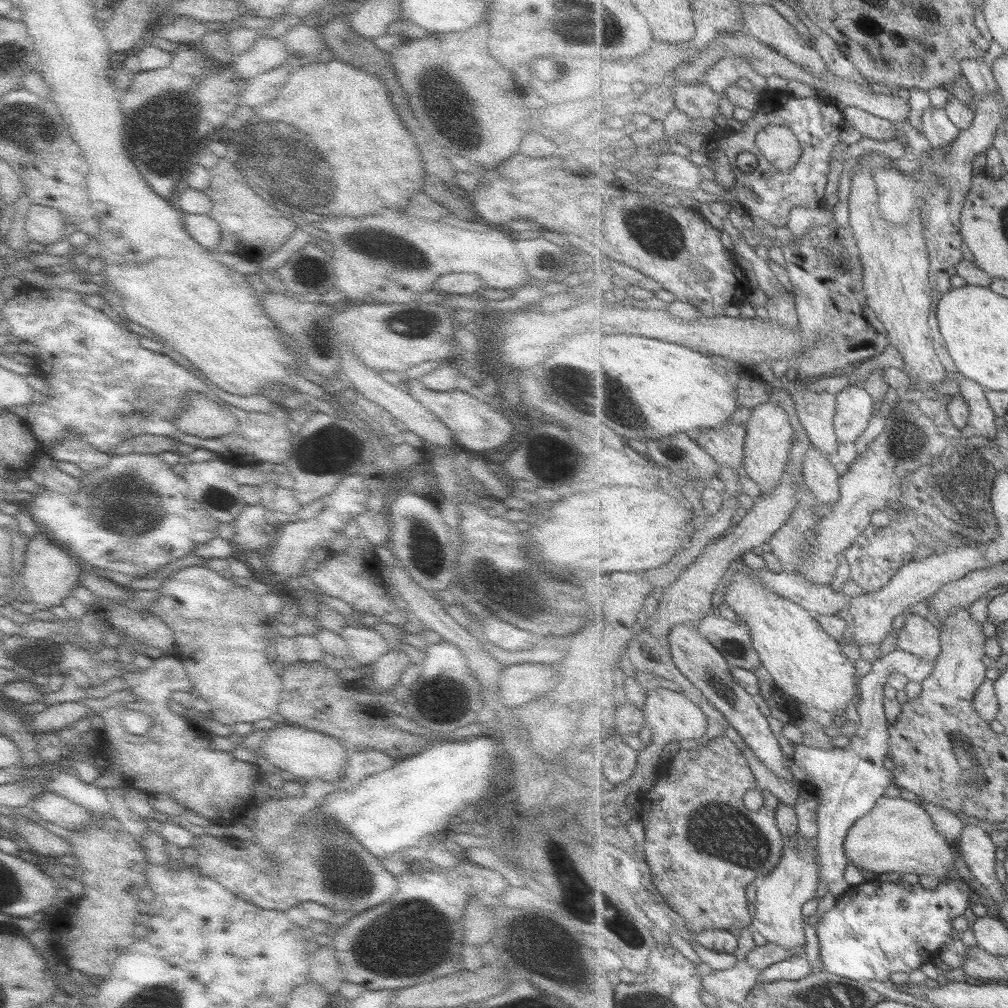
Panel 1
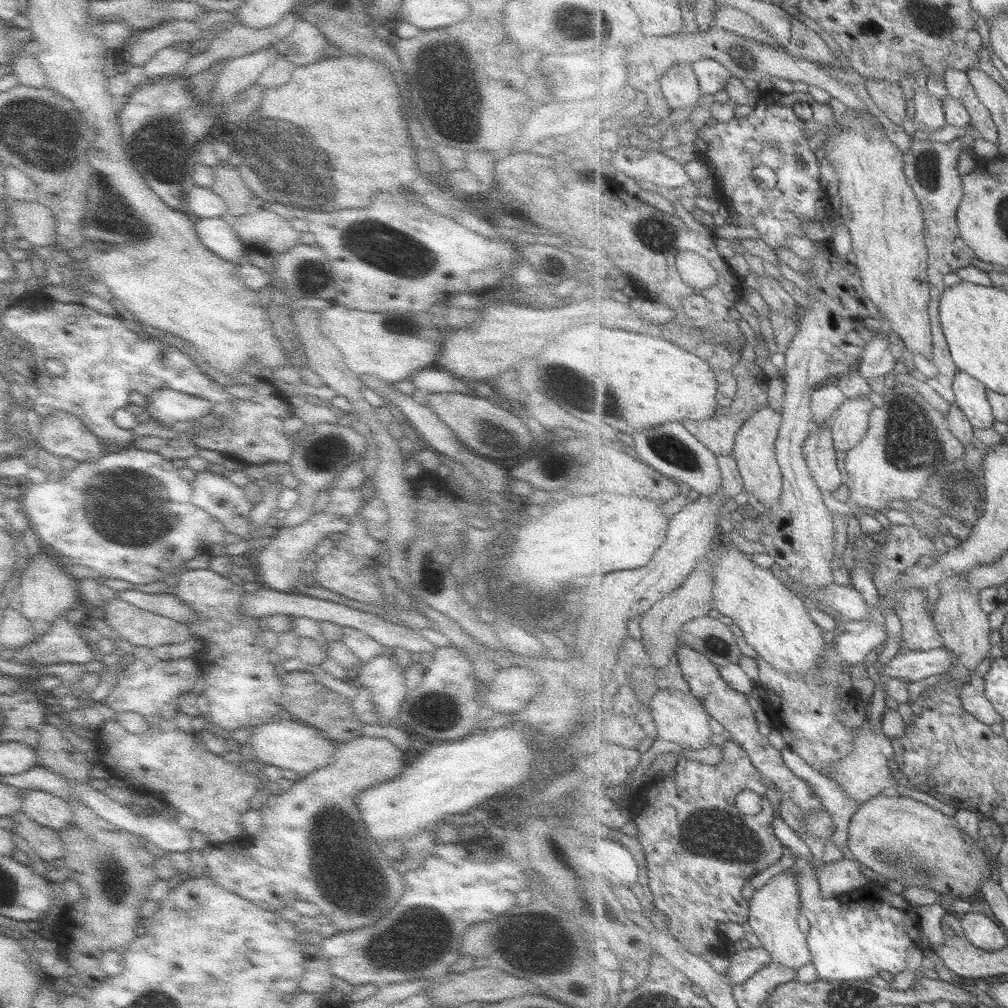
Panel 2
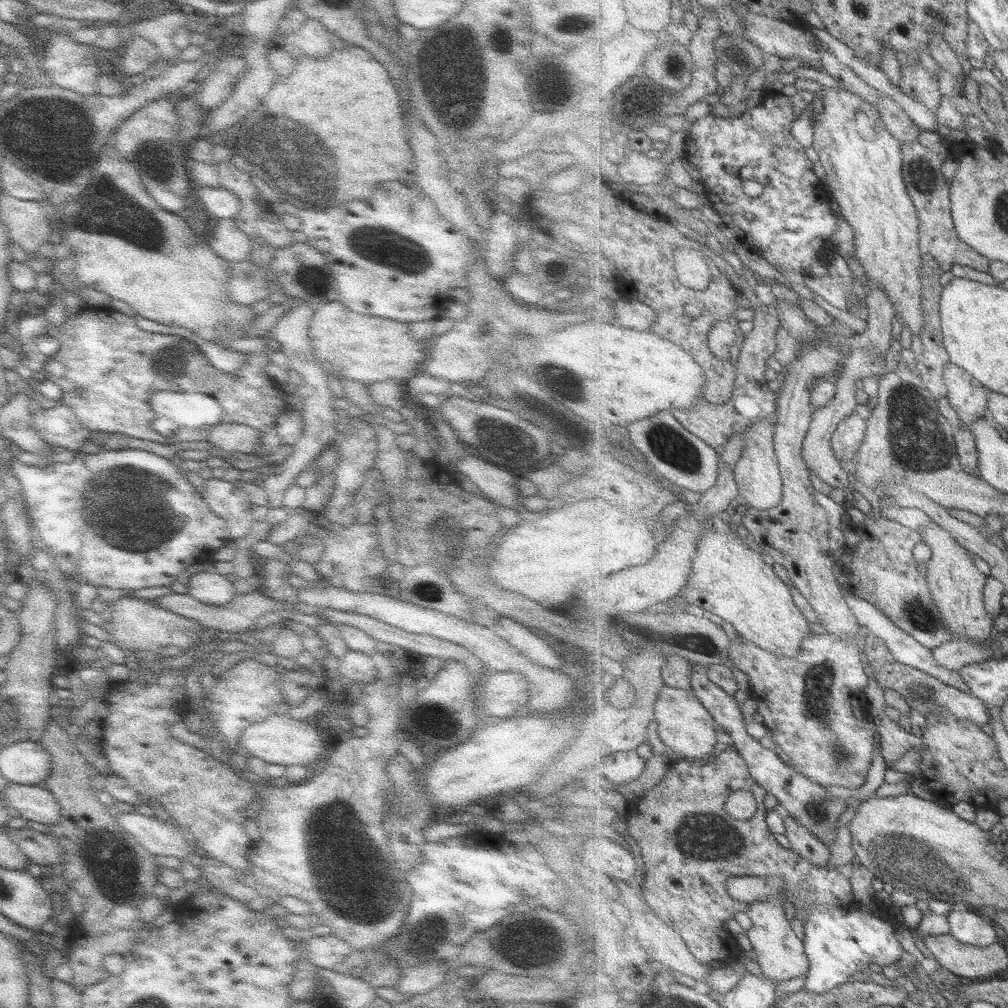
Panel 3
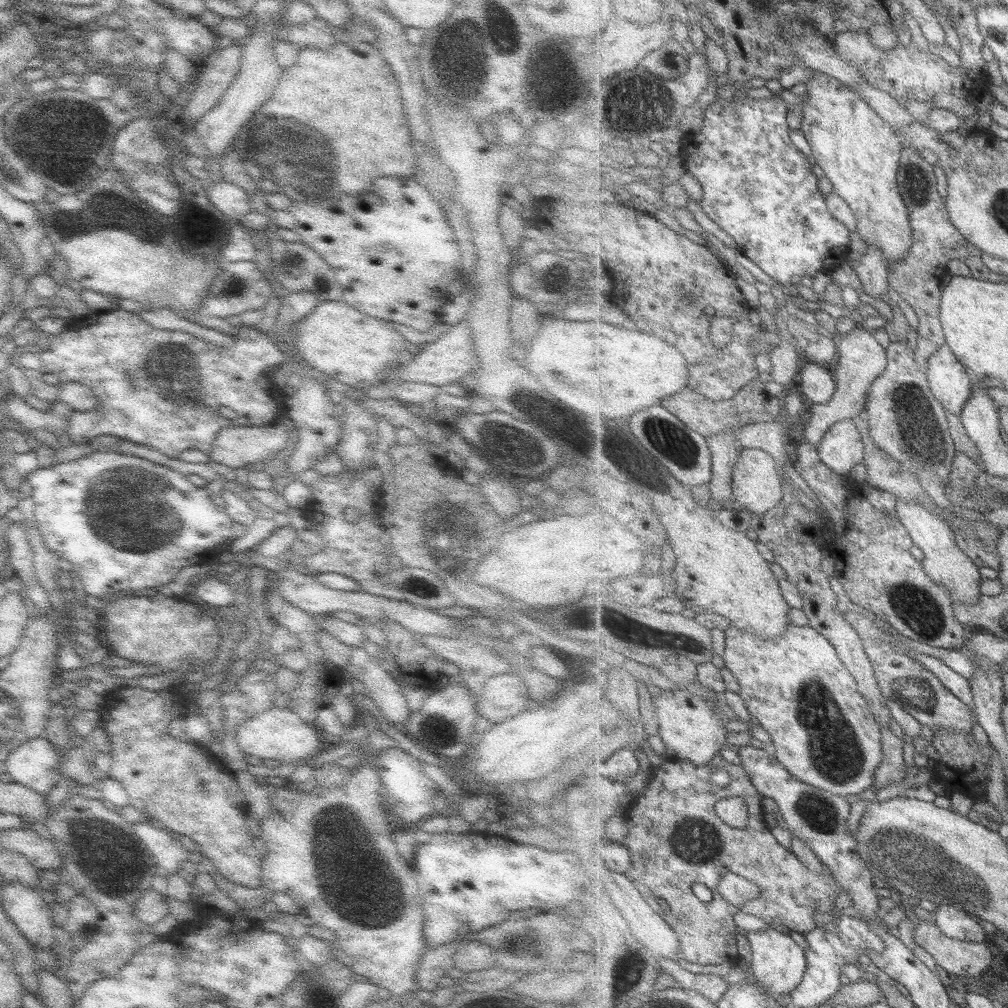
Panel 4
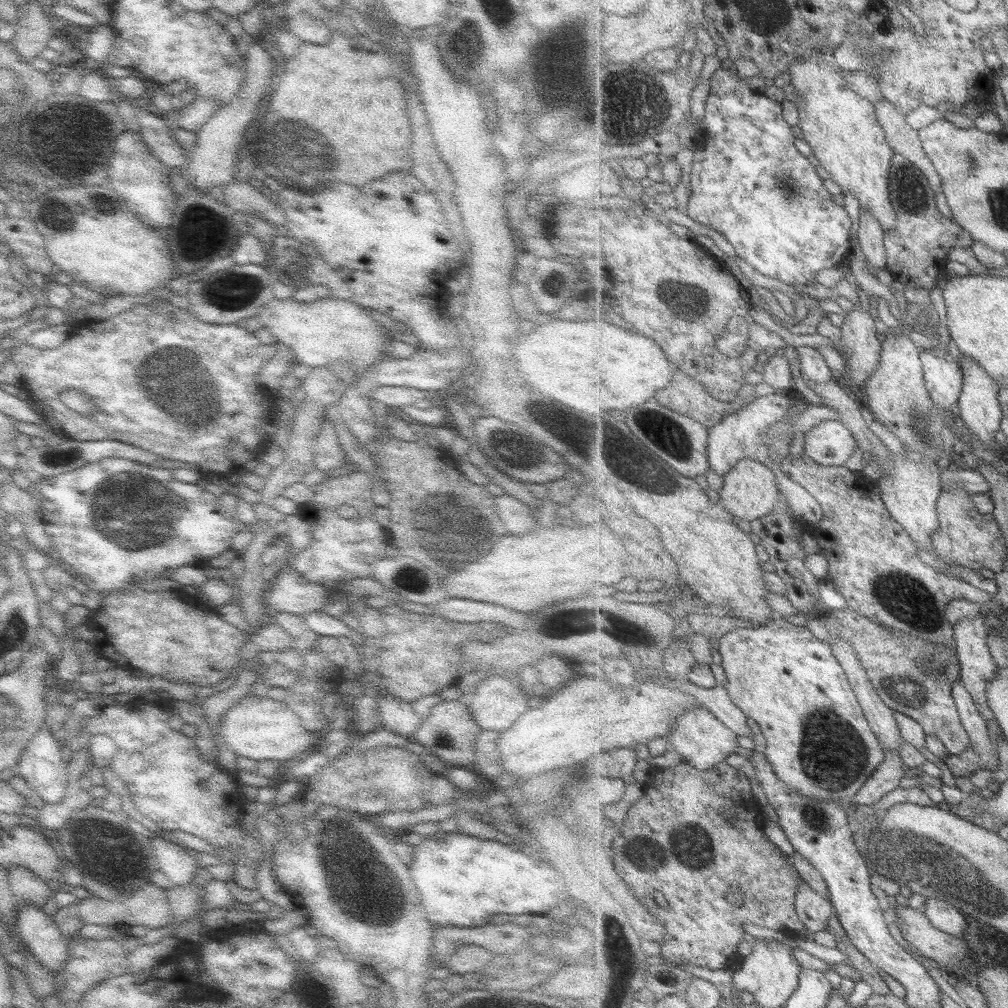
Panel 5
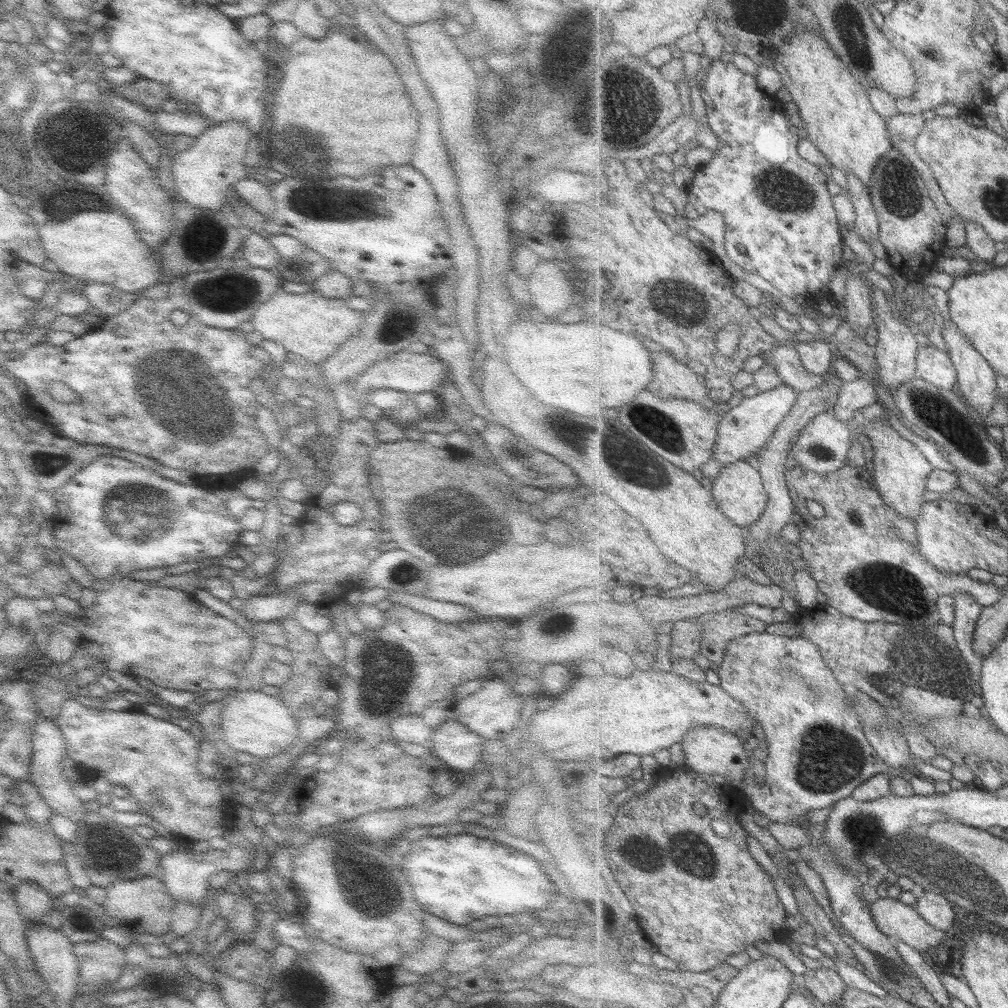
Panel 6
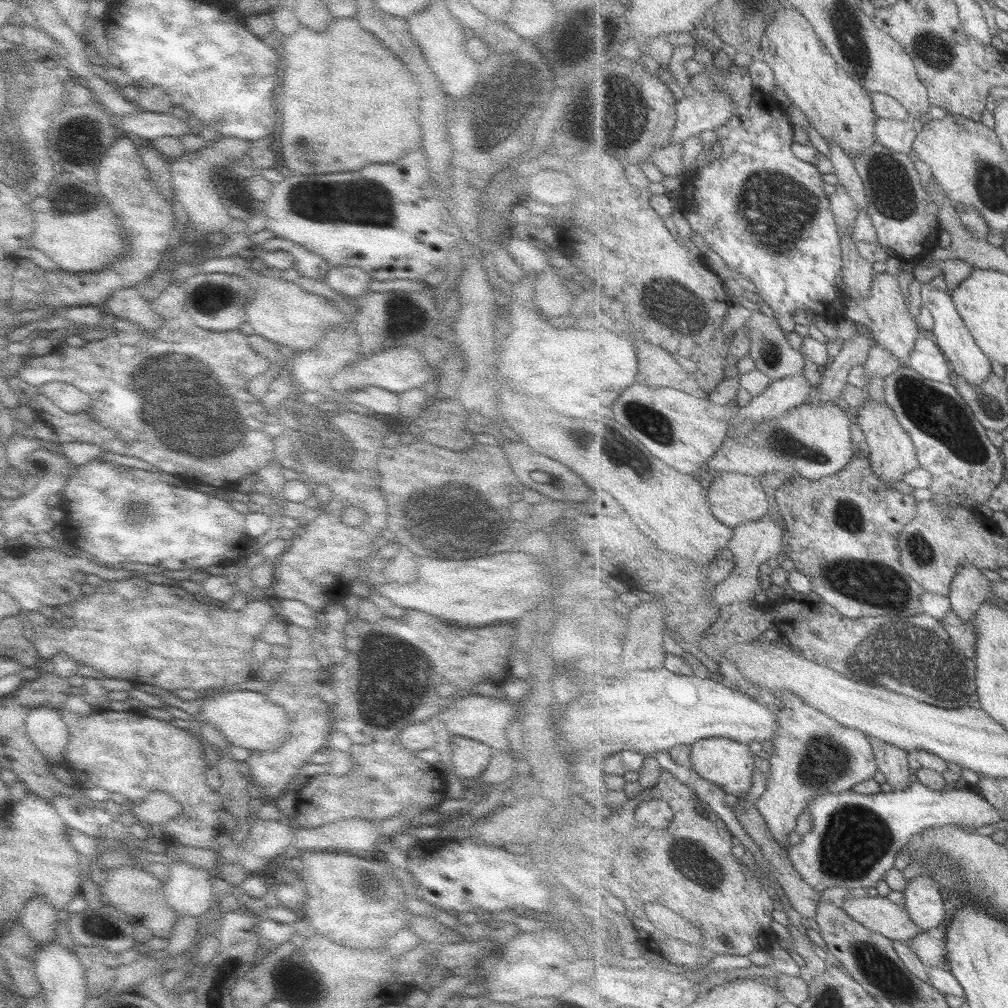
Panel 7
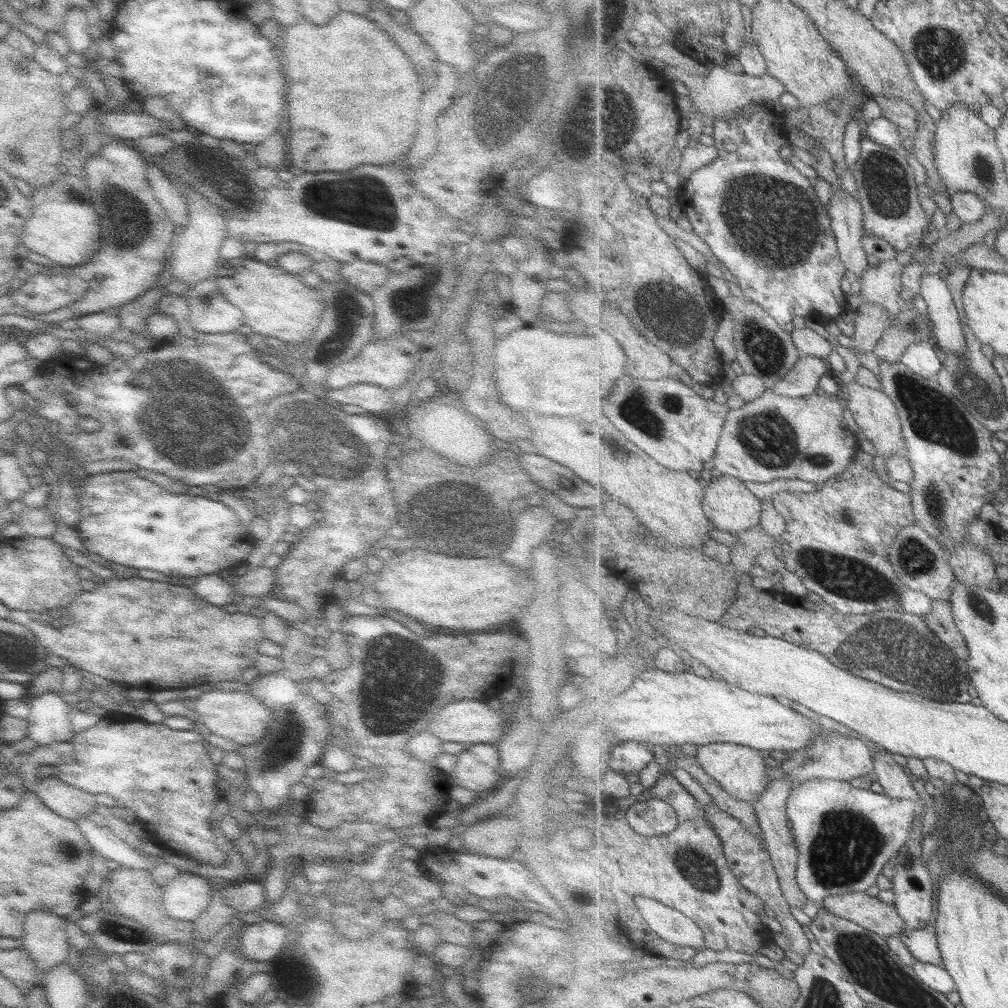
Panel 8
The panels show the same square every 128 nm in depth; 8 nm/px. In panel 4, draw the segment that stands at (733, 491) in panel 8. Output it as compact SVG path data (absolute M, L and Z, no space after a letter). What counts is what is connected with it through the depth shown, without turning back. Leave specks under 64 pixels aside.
M745 449L739 452L733 471L734 501L751 513L765 514L774 509L779 503L782 503L785 496L784 484L777 472L779 468L779 461L764 450Z

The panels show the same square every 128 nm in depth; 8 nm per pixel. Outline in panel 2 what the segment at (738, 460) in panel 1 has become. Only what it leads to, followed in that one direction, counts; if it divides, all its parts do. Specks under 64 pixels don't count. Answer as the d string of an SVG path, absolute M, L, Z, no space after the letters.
M741 360L732 366L734 375L738 380L738 393L734 403L728 407L720 407L711 420L684 420L684 428L694 433L703 444L707 445L718 456L732 456L734 454L734 444L736 436L741 427L749 420L749 417L758 410L769 406L767 398L767 388L769 388L769 377L755 363Z

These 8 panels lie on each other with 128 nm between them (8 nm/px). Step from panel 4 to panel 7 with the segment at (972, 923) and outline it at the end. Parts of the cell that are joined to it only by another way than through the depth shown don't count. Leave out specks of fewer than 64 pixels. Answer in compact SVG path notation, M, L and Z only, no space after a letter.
M922 874L908 882L902 893L902 903L907 907L915 924L924 931L937 928L944 923L947 910L943 906L943 896L937 880Z

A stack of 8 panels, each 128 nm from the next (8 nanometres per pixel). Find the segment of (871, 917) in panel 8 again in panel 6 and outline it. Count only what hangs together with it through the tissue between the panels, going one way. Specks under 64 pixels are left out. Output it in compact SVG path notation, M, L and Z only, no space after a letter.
M879 898L870 904L870 909L879 930L895 942L903 941L915 950L928 951L947 940L945 931L929 924L917 909L913 910L899 899Z

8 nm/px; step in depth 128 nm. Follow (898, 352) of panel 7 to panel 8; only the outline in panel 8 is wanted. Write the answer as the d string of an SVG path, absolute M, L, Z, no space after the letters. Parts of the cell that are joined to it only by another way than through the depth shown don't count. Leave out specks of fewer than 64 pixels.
M893 260L879 262L874 268L869 267L861 279L863 303L872 302L882 306L888 314L890 325L898 318L903 309L902 274L903 264Z

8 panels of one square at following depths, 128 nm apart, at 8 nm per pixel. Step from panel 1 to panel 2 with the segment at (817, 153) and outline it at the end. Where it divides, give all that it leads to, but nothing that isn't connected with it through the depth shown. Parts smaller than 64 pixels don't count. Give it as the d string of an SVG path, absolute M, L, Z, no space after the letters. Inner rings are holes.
M793 91L789 94L780 95L773 98L772 95L767 98L765 96L765 104L763 98L754 107L754 111L745 118L735 117L731 122L719 122L712 116L706 122L693 142L698 149L697 159L700 158L708 167L713 167L723 178L719 180L719 184L715 187L719 192L719 201L726 206L729 211L733 211L739 219L741 228L752 226L757 230L760 239L773 250L777 248L787 248L787 238L793 236L803 237L803 224L807 224L809 220L829 218L827 214L831 212L831 204L829 200L825 200L828 194L821 186L821 164L815 156L815 152L809 148L807 144L807 136L805 130L821 130L823 126L831 127L831 118L833 118L833 108L828 104L820 104L816 102L808 93ZM805 101L813 110L813 116L808 121L801 120L795 114L795 102ZM757 166L767 166L775 172L778 181L772 189L761 189L757 187L757 180L753 178L753 170Z

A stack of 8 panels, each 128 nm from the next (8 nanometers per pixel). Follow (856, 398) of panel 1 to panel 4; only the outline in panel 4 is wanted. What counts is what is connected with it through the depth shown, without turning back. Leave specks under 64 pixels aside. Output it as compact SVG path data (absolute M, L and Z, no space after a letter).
M855 421L834 424L818 447L822 461L837 473L847 475L853 466L864 462L866 444Z

